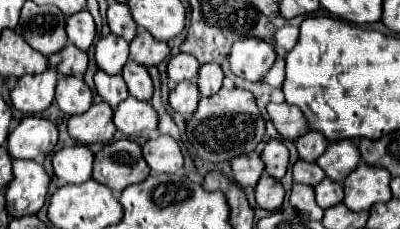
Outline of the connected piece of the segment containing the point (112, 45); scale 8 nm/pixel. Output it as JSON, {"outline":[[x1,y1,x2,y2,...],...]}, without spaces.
{"outline":[[106,35,96,43,96,63,108,75,118,75,128,59,128,41,118,35]]}

